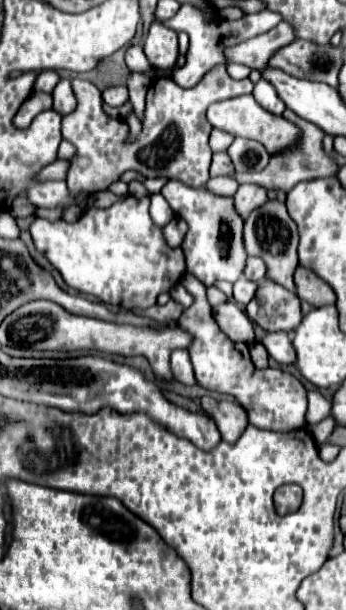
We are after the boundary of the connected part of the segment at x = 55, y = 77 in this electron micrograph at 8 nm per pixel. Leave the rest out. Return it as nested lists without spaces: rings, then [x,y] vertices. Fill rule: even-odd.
[[[43,71],[39,77],[37,77],[37,83],[35,83],[35,91],[43,91],[43,93],[51,93],[51,87],[55,87],[59,83],[59,73],[57,71]]]

